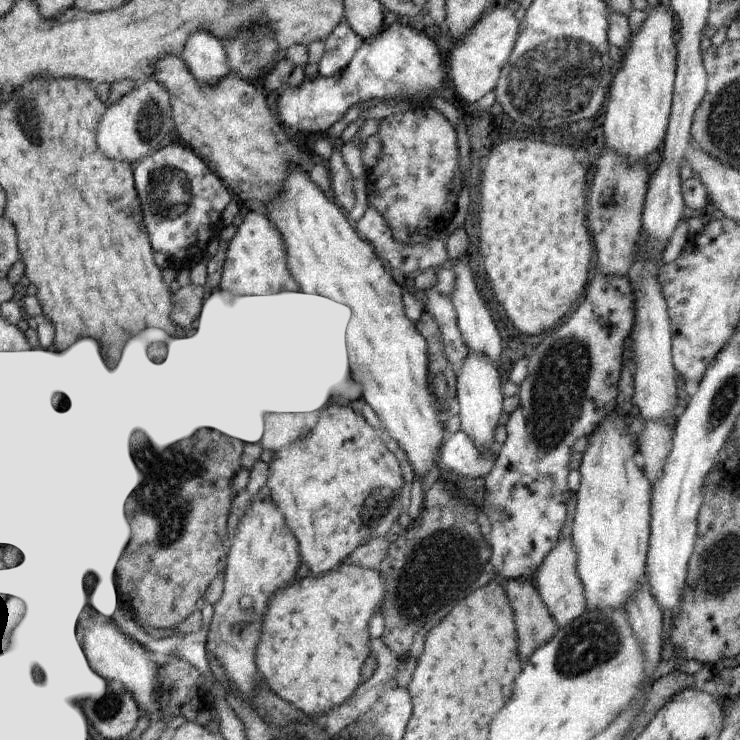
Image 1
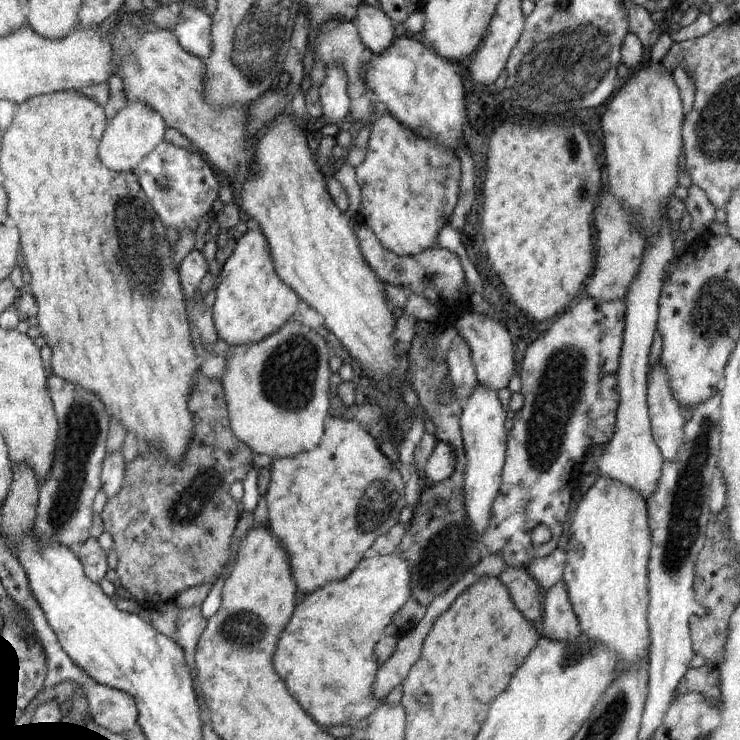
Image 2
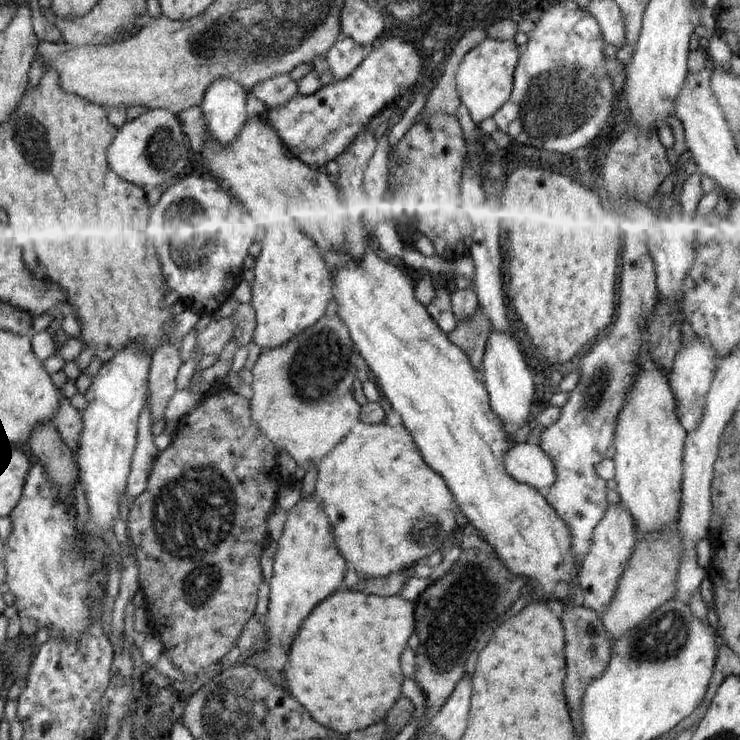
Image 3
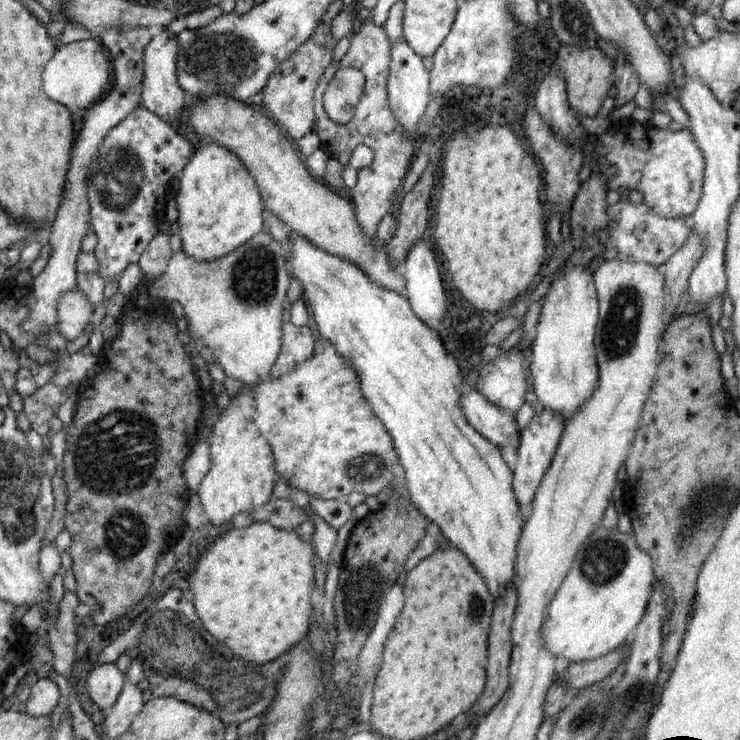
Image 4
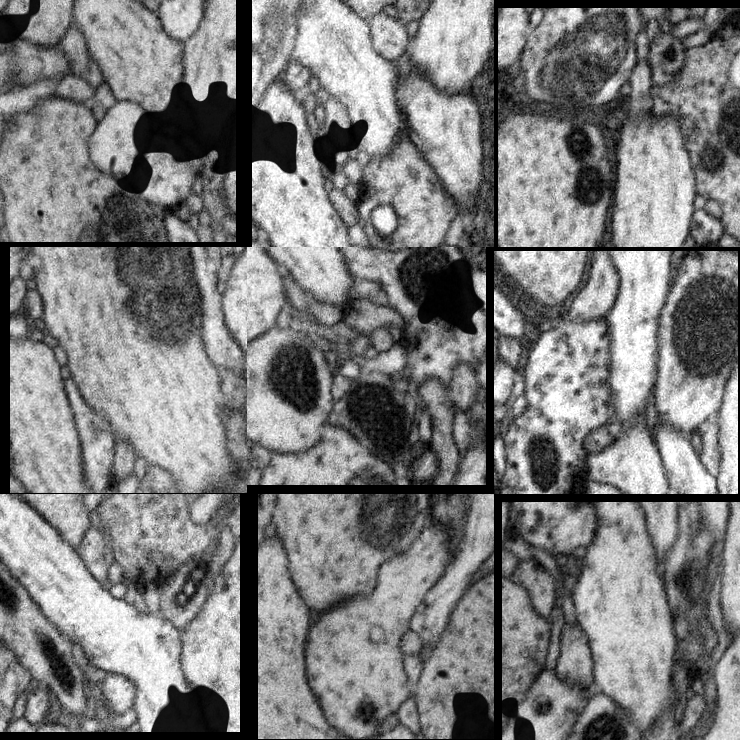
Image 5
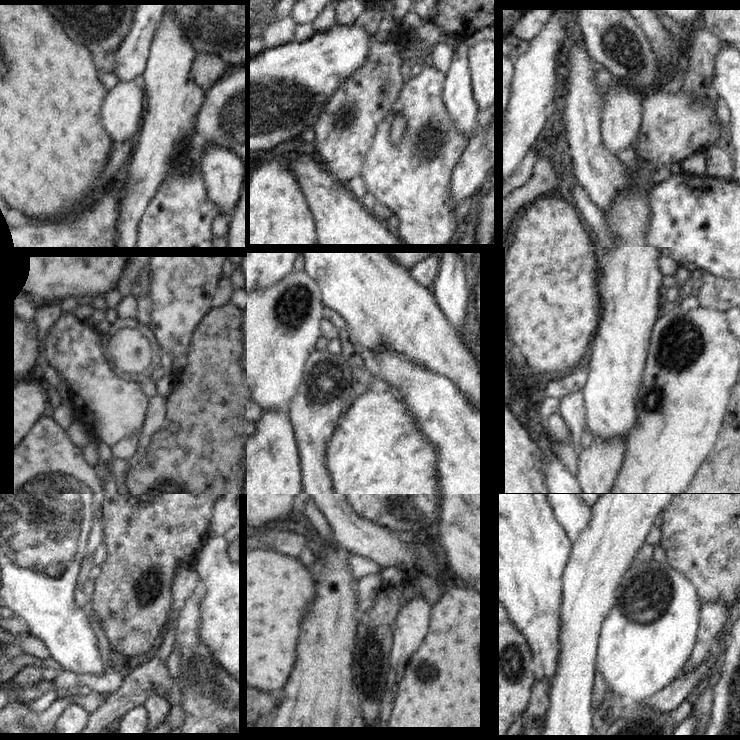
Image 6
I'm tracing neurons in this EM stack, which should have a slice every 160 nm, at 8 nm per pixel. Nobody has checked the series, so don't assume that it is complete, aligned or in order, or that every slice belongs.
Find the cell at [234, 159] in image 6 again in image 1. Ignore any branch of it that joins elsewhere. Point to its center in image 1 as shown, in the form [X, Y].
[205, 55]

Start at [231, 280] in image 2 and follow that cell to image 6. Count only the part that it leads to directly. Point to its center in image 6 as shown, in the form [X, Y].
[274, 232]

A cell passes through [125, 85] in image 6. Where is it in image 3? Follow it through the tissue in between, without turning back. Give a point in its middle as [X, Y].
[151, 150]

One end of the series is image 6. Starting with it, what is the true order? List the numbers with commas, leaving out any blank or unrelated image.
6, 4, 3, 1, 2, 5

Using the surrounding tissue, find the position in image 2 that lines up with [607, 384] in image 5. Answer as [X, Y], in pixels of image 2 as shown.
[610, 380]

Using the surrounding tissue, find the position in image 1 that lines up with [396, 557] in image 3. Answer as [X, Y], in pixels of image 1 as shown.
[355, 536]

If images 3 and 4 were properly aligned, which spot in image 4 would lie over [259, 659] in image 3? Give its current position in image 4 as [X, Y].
[180, 592]

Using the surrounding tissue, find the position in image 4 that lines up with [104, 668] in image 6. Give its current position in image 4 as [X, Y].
[80, 638]

